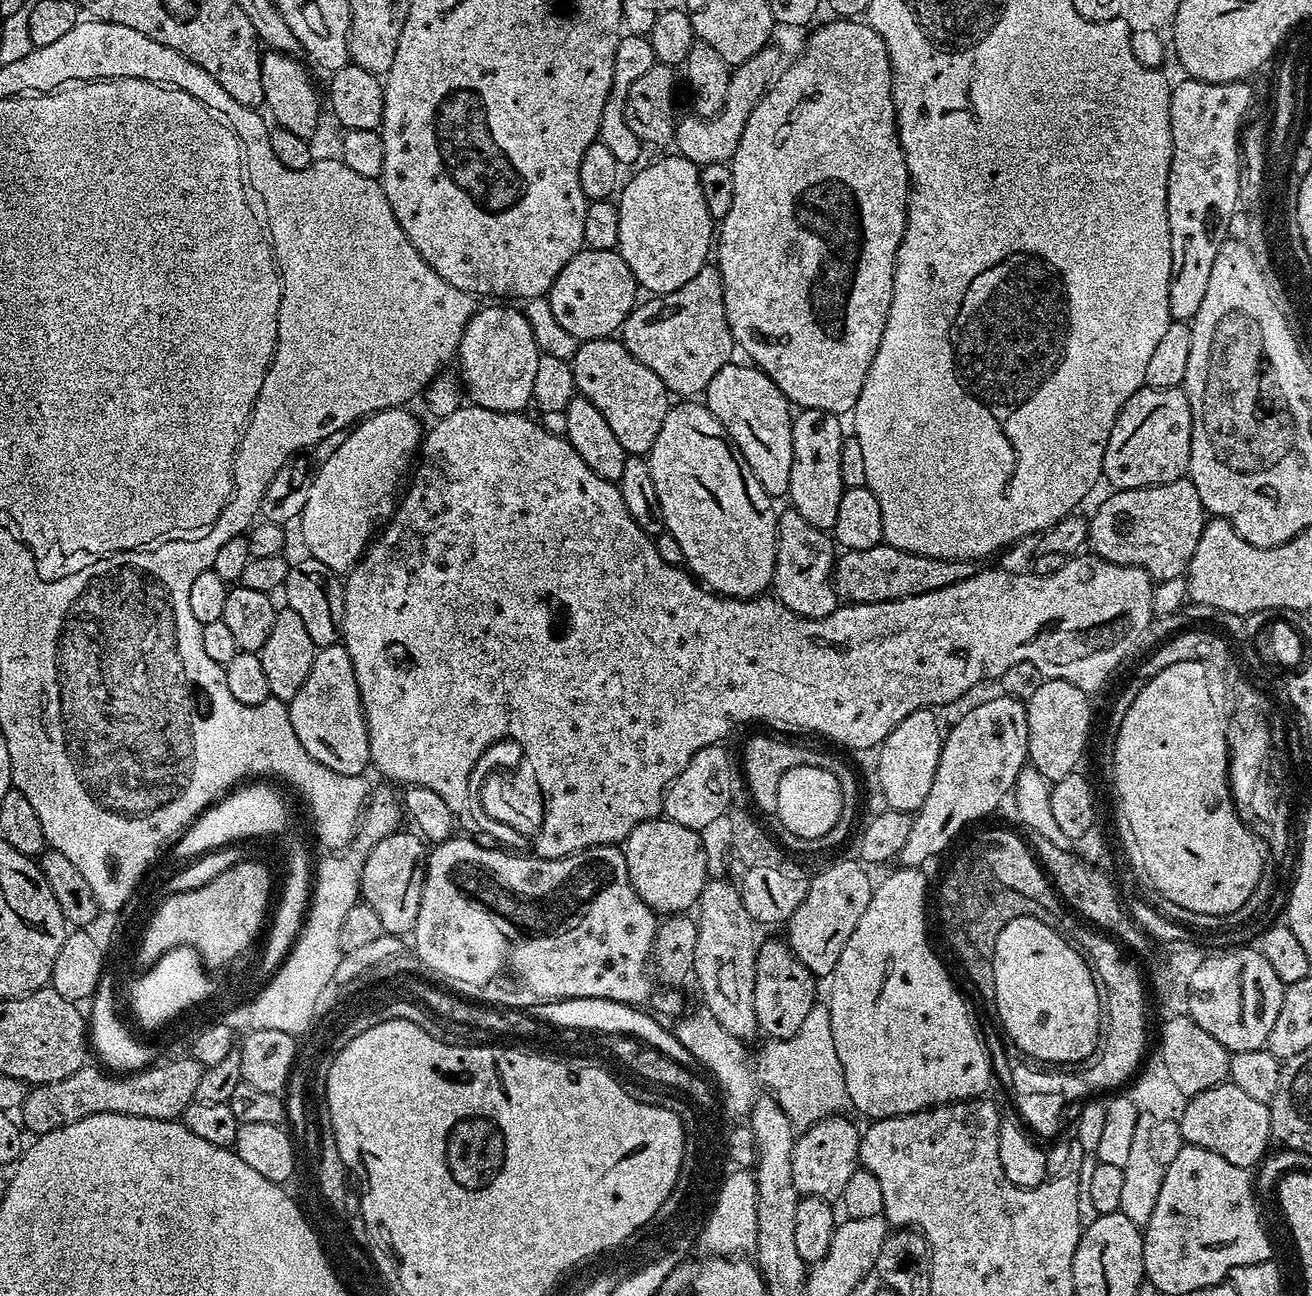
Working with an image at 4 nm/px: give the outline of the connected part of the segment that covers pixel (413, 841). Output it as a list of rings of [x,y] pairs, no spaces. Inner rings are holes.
[[[397,830],[382,838],[368,852],[360,875],[360,895],[374,906],[389,936],[407,937],[418,922],[418,906],[422,906],[422,890],[428,869],[429,845],[415,831]]]

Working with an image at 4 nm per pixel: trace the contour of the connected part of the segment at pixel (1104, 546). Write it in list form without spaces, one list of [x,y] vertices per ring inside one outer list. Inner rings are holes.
[[[1191,479],[1149,488],[1121,488],[1111,494],[1088,520],[1087,551],[1111,564],[1146,570],[1156,582],[1184,576],[1206,523],[1204,507]]]

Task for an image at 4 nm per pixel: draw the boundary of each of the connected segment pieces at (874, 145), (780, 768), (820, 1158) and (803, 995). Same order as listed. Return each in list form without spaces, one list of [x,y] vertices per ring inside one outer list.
[[[832,18],[829,19],[829,21],[829,24],[822,25],[821,28],[809,38],[808,49],[806,49],[784,73],[781,71],[779,75],[773,79],[772,83],[768,85],[768,90],[764,93],[764,97],[758,102],[758,106],[754,106],[750,118],[746,118],[746,126],[742,130],[742,138],[738,142],[738,150],[732,155],[730,161],[730,167],[734,174],[734,202],[731,203],[730,211],[727,212],[726,218],[719,221],[718,224],[718,239],[714,244],[714,263],[722,278],[724,305],[726,306],[726,322],[732,331],[735,347],[739,349],[739,351],[741,348],[741,350],[749,356],[745,357],[747,357],[755,367],[762,369],[762,371],[776,383],[778,390],[782,390],[782,394],[788,399],[789,405],[795,406],[800,410],[809,408],[810,410],[848,414],[855,408],[858,402],[858,394],[862,394],[862,382],[866,382],[866,374],[870,370],[870,362],[874,362],[874,354],[878,354],[878,346],[882,342],[882,330],[886,330],[886,318],[890,314],[890,302],[894,298],[896,255],[900,249],[900,243],[904,237],[906,222],[908,221],[908,189],[910,185],[908,183],[906,162],[904,161],[904,151],[900,145],[898,125],[896,125],[896,107],[894,106],[894,94],[892,93],[892,63],[890,62],[890,54],[886,50],[886,42],[882,42],[880,35],[876,33],[867,22],[861,22],[859,19]]]
[[[752,736],[744,744],[742,775],[754,808],[756,804],[756,808],[760,812],[775,813],[778,782],[782,782],[782,774],[786,774],[786,770],[794,770],[794,766],[818,766],[822,770],[830,770],[830,774],[834,774],[834,778],[838,778],[845,813],[851,814],[856,808],[856,776],[848,769],[847,762],[840,756],[831,756],[828,752],[815,752],[812,748],[791,744],[788,741],[791,739],[780,739],[784,740],[775,740],[772,736]]]
[[[840,1114],[827,1116],[795,1137],[792,1145],[792,1181],[801,1196],[817,1196],[829,1202],[835,1201],[842,1190],[846,1190],[850,1174],[856,1172],[862,1132],[844,1118]]]
[[[783,939],[768,940],[756,949],[756,969],[754,970],[754,1014],[756,1026],[768,1038],[793,1036],[806,1022],[813,1004],[817,1003],[817,977],[798,962],[795,954]]]

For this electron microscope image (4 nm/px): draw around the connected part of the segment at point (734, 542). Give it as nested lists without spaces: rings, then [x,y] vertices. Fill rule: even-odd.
[[[692,398],[676,403],[669,407],[666,422],[662,422],[662,430],[658,430],[658,438],[654,438],[654,446],[646,457],[650,478],[654,478],[654,490],[658,490],[664,527],[674,534],[678,546],[682,546],[687,571],[705,588],[737,598],[767,593],[775,568],[778,512],[772,509],[773,497],[762,490],[758,478],[754,478],[754,470],[746,458],[742,458],[722,422],[710,414],[707,403]]]

